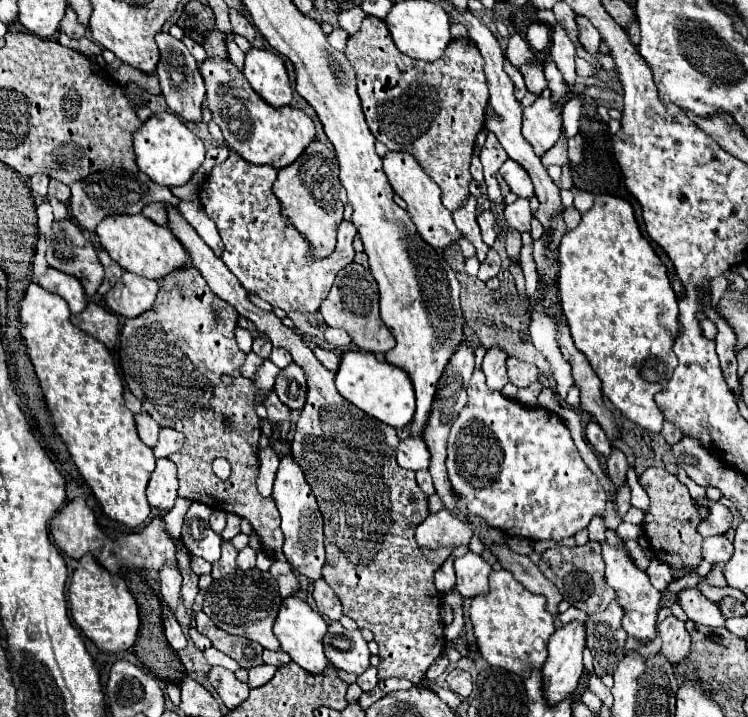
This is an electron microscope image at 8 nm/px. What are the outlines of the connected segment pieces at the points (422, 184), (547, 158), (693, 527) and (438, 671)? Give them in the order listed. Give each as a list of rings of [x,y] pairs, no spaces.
[[[388,151],[384,157],[384,173],[388,175],[388,181],[396,195],[400,195],[406,201],[406,211],[410,213],[412,223],[416,225],[418,233],[436,249],[446,249],[450,243],[458,241],[462,235],[456,229],[452,221],[452,211],[448,211],[440,201],[440,187],[436,181],[422,169],[422,165],[412,157],[410,153],[402,151]]]
[[[564,135],[558,139],[558,145],[554,145],[546,155],[542,155],[542,163],[548,167],[552,163],[556,165],[566,165],[568,163],[568,153],[566,153],[568,143],[564,141]]]
[[[648,467],[638,481],[650,497],[650,509],[644,517],[642,529],[654,555],[672,571],[688,575],[694,567],[702,563],[702,535],[698,533],[698,525],[702,519],[698,505],[692,501],[686,485],[682,485],[678,477],[668,473],[666,469]]]
[[[446,653],[444,655],[440,655],[432,665],[430,665],[430,669],[428,669],[428,673],[426,673],[426,679],[428,681],[434,681],[434,679],[438,679],[444,671],[446,671],[446,667],[448,667],[448,657],[446,657]]]

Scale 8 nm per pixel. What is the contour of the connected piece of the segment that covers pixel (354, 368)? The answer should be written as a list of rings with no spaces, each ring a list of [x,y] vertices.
[[[346,351],[336,373],[336,389],[352,405],[394,429],[408,425],[414,417],[414,389],[408,375],[386,361],[378,361],[372,353]]]

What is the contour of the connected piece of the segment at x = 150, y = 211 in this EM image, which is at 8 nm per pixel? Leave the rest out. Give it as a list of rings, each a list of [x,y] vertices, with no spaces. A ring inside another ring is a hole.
[[[148,203],[142,209],[142,215],[148,215],[148,219],[156,221],[158,225],[166,225],[166,207],[162,203]]]

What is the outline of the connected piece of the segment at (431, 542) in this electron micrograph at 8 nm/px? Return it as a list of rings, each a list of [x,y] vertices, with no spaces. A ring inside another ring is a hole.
[[[438,511],[434,515],[428,515],[418,527],[416,527],[416,543],[420,547],[430,547],[430,549],[456,549],[460,545],[470,543],[470,529],[452,513]]]

